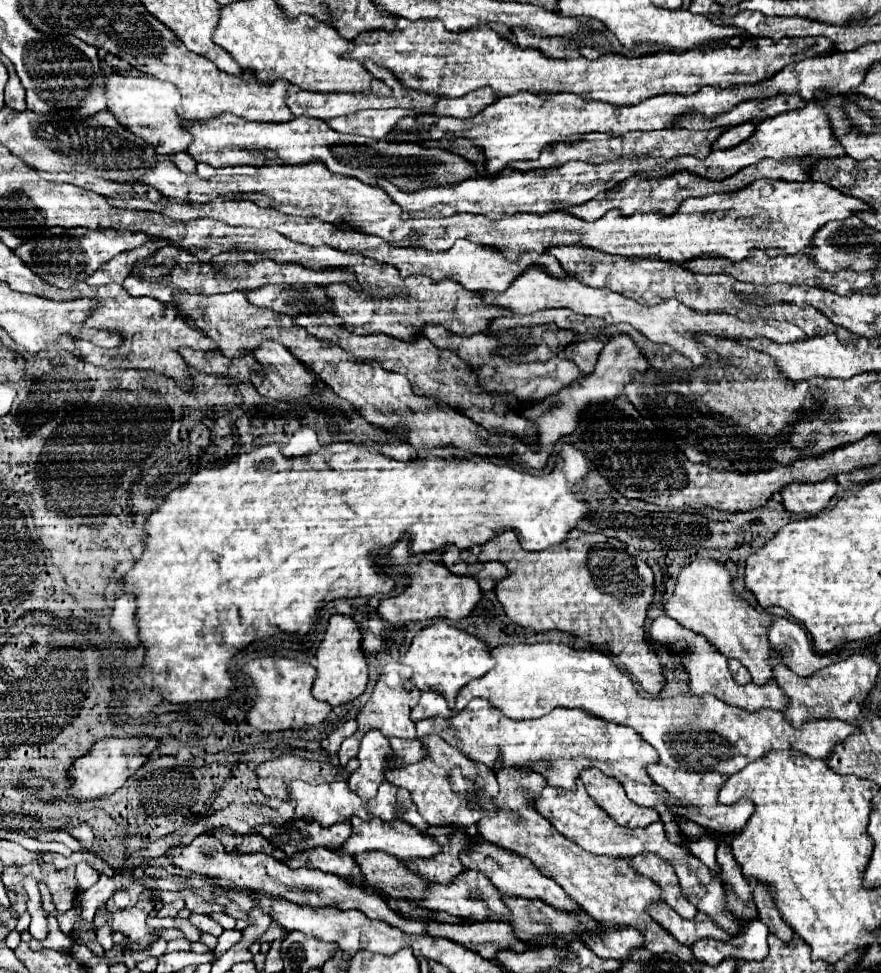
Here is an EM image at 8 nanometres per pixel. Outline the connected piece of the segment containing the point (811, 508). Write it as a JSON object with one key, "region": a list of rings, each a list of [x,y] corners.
{"region":[[[827,479],[821,483],[793,483],[783,489],[783,505],[791,513],[817,513],[823,511],[837,491],[837,481]]]}

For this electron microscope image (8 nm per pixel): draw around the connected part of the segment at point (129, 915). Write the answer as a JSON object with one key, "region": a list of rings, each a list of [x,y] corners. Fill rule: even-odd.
{"region":[[[139,901],[131,909],[113,913],[113,931],[123,933],[133,943],[155,943],[159,937],[147,929],[147,917],[153,909],[153,901]]]}

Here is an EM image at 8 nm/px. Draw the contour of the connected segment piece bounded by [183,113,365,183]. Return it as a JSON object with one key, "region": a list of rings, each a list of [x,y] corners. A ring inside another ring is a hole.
{"region":[[[223,113],[221,117],[213,117],[213,121],[183,121],[185,129],[189,129],[195,137],[195,143],[201,143],[211,149],[225,149],[225,147],[253,147],[261,151],[273,151],[279,155],[279,159],[287,165],[299,165],[309,161],[325,161],[327,169],[333,173],[343,173],[357,177],[365,183],[365,173],[357,171],[353,167],[347,167],[337,161],[333,155],[333,133],[325,121],[321,119],[309,119],[309,117],[297,117],[287,123],[257,123],[257,121],[245,121],[241,117],[233,117],[231,113]],[[293,123],[315,123],[309,131],[293,131]]]}

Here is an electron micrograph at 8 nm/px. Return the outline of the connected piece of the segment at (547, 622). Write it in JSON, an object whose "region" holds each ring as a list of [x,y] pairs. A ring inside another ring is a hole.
{"region":[[[507,531],[481,547],[479,561],[501,561],[505,565],[511,561],[523,563],[523,565],[507,565],[509,577],[505,577],[495,585],[497,599],[503,605],[505,615],[513,623],[521,627],[537,629],[537,631],[549,631],[549,629],[567,631],[591,645],[601,645],[621,663],[619,667],[627,671],[641,685],[643,691],[655,695],[663,689],[665,685],[663,665],[657,653],[651,649],[651,643],[645,631],[647,609],[653,603],[653,595],[655,595],[653,571],[641,557],[629,555],[627,549],[621,547],[617,539],[609,539],[601,533],[583,533],[579,539],[563,541],[555,549],[529,553],[521,549],[517,535],[513,531]]]}

